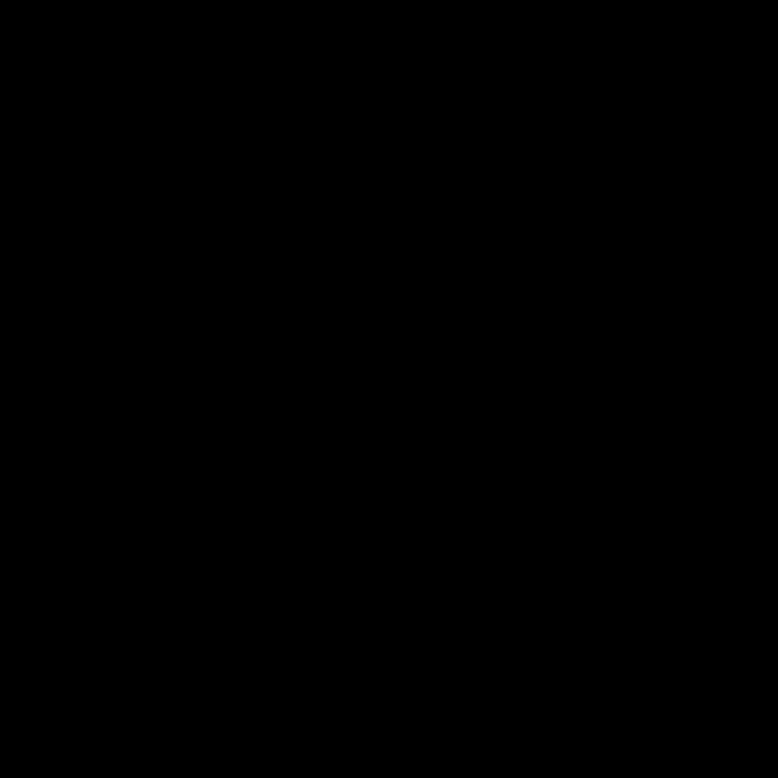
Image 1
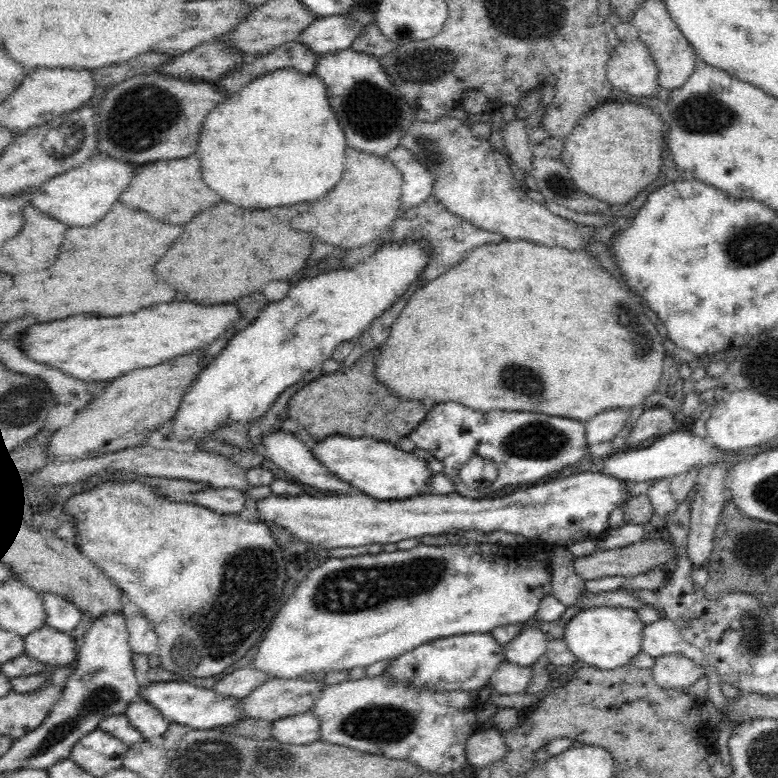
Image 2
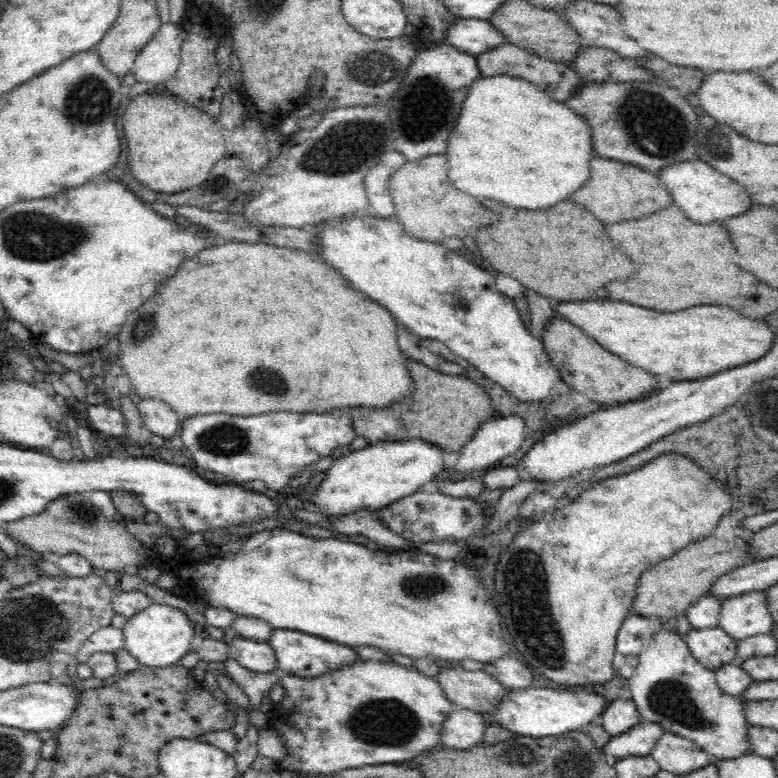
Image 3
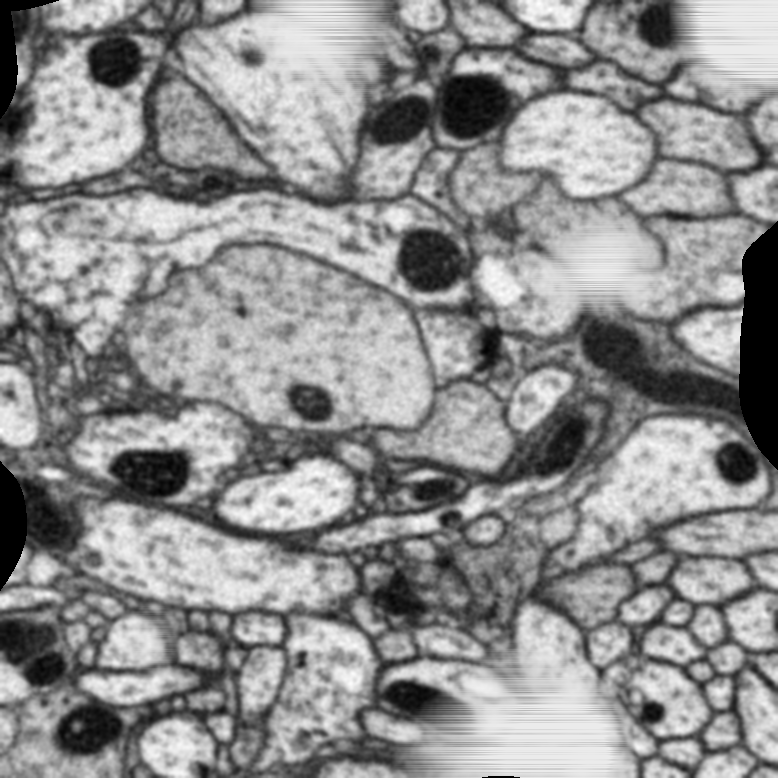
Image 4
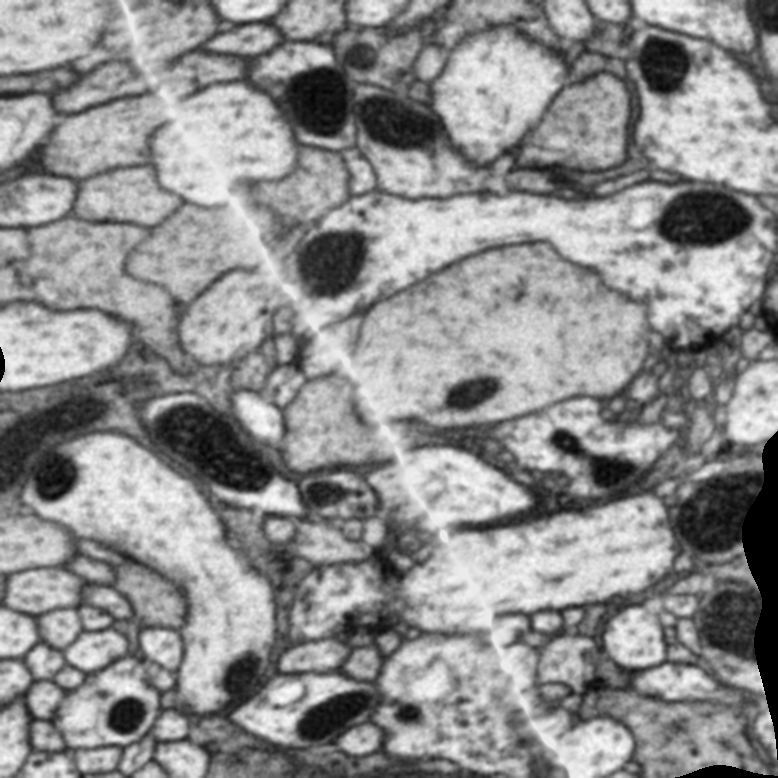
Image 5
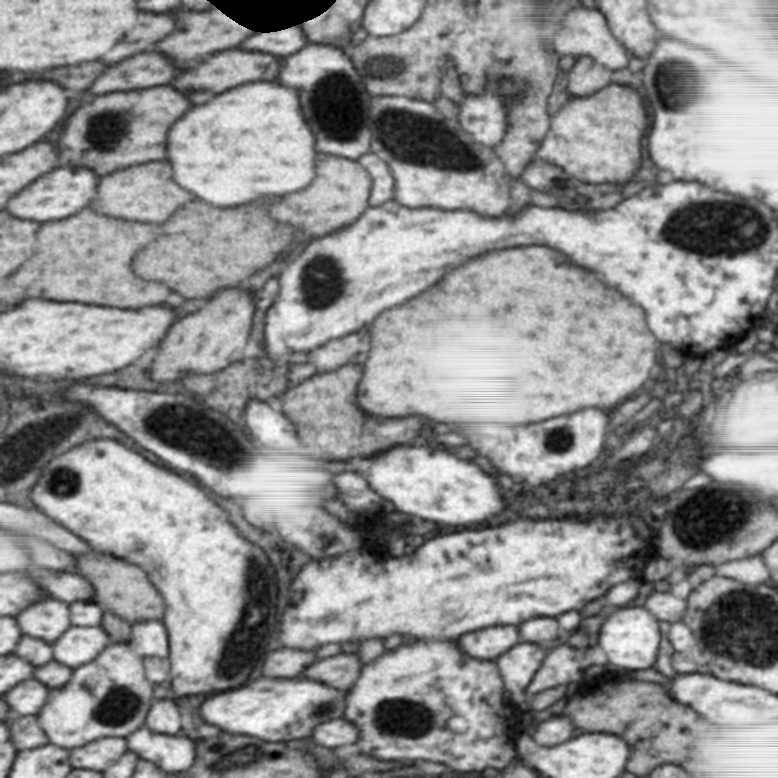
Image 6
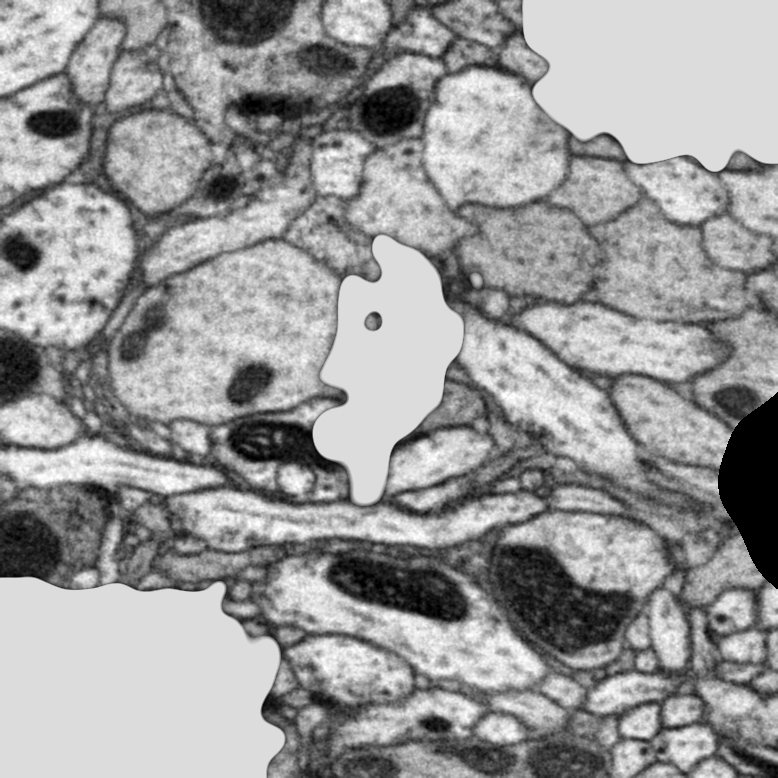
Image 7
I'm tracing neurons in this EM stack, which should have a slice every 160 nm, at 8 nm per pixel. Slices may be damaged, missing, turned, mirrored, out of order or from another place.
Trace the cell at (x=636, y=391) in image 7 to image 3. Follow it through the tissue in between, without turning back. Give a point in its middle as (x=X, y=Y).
(x=586, y=368)

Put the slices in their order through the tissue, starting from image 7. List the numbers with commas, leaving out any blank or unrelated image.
7, 2, 3, 6, 5, 4

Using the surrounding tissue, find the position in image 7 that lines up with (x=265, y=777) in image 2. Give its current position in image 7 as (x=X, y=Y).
(x=512, y=777)

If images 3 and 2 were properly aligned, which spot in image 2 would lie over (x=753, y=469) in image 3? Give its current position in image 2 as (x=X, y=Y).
(x=24, y=469)

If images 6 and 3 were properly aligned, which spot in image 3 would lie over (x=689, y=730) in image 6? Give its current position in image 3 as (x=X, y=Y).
(x=88, y=730)

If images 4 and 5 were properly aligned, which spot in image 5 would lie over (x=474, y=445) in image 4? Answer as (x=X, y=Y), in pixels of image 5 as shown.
(x=306, y=450)

